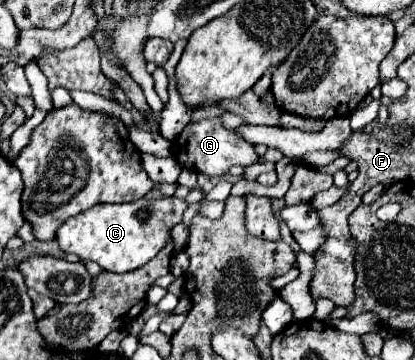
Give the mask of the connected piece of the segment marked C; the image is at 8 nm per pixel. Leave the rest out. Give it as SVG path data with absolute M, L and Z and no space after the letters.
M143 197L121 205L93 205L57 229L57 243L61 251L75 253L81 261L95 261L105 271L129 273L153 259L159 249L171 241L169 231L173 225L181 223L185 209L187 203L177 197L165 197L159 201Z

